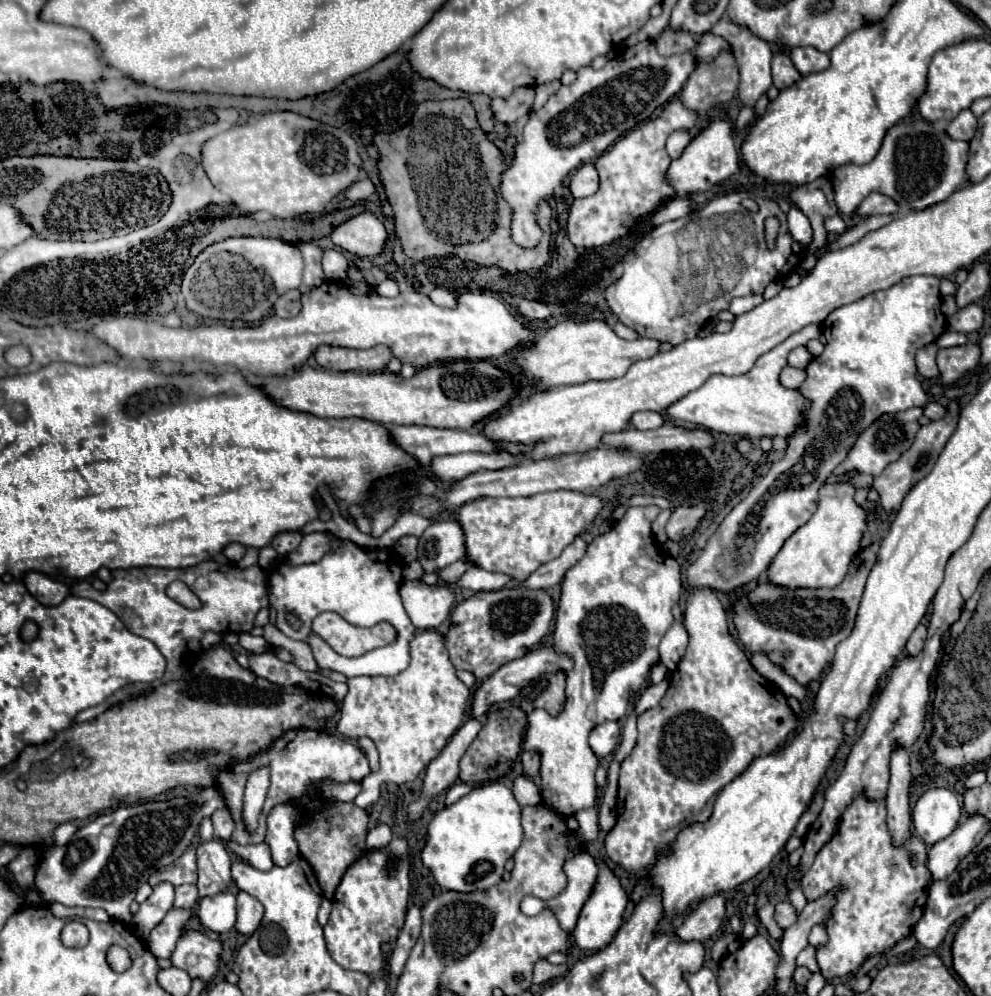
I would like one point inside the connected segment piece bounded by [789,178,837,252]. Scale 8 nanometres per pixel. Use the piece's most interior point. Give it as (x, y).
(816, 200)

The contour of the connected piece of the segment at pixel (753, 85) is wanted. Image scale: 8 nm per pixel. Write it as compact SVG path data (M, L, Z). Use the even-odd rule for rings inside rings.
M725 16L709 30L711 34L717 34L717 36L723 36L731 46L733 46L733 56L737 60L737 66L739 66L739 74L741 74L741 82L739 82L739 100L743 106L755 106L755 102L759 100L761 94L765 94L771 86L771 58L773 58L773 52L771 52L771 46L753 36L747 28L741 28L733 22L729 22Z

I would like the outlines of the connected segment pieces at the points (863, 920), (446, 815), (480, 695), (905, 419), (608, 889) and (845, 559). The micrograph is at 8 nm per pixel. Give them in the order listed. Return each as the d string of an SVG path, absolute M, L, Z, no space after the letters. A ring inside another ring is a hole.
M855 796L855 800L847 806L843 812L837 832L833 838L819 850L815 856L813 866L803 874L803 892L807 900L817 900L835 888L835 906L829 912L829 918L825 920L825 930L827 930L827 944L817 948L817 964L825 980L833 978L843 978L853 974L869 956L883 954L885 950L893 948L897 942L905 940L911 936L913 926L919 922L917 914L913 918L913 910L921 908L925 910L927 902L927 892L931 886L931 872L927 870L927 848L921 838L911 836L907 842L901 846L895 846L891 840L891 832L885 822L887 810L885 810L885 800L869 800L865 796ZM911 854L917 854L917 866L913 868L909 858Z
M483 784L473 788L453 806L447 806L437 812L427 832L429 838L427 846L421 852L421 858L443 890L487 890L501 882L505 862L521 846L521 806L505 784Z
M553 646L535 648L535 650L531 650L529 654L525 654L523 658L507 662L507 664L501 666L493 676L489 676L487 680L483 680L483 682L479 684L479 688L477 688L475 696L473 696L473 716L475 716L475 718L477 718L477 716L483 716L483 714L489 710L489 706L495 704L495 702L505 702L505 700L515 698L525 684L529 684L531 680L535 680L535 678L541 676L541 674L559 672L559 670L569 672L571 668L573 668L573 658L571 658L571 656L555 652Z
M909 408L903 412L895 414L883 414L879 416L867 430L859 434L855 444L851 446L847 458L833 470L833 474L847 474L847 472L861 472L861 474L871 474L879 476L891 462L899 460L903 452L907 452L915 440L919 426L919 416L923 416L923 408Z
M597 862L597 866L599 866L599 878L597 878L595 890L593 890L591 898L585 902L581 916L579 916L579 922L573 930L573 938L575 938L577 946L583 950L591 950L591 952L605 948L615 938L615 934L623 922L623 914L627 910L627 904L629 904L629 896L621 888L621 884L613 876L613 872L603 862Z
M825 484L819 490L819 508L773 558L767 578L783 588L835 588L847 574L851 560L859 552L859 542L867 530L865 510L853 500L851 484Z

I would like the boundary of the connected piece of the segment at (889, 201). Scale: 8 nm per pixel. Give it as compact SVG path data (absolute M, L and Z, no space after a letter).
M871 192L859 206L859 214L863 216L873 216L873 214L893 214L897 212L897 202L885 194L879 192Z

